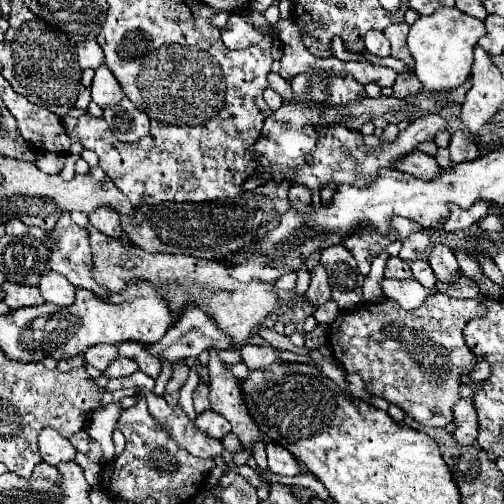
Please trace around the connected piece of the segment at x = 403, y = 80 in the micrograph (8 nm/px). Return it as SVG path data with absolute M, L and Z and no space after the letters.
M400 73L398 79L396 79L396 83L392 85L392 89L394 89L394 97L404 99L408 95L420 93L422 91L422 83L416 79L414 73Z

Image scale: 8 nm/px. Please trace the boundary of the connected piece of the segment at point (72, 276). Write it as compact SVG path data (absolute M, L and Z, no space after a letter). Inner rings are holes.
M64 213L52 235L56 235L56 247L50 255L50 269L64 275L76 289L88 289L98 297L110 297L112 291L102 287L92 277L92 255L88 243L88 231L78 227L70 213Z

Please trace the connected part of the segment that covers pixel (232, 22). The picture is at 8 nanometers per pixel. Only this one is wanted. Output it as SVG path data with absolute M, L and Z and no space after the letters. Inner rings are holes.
M232 13L224 27L222 41L228 49L246 49L250 45L260 43L262 37L264 37L264 33L260 33L258 29L248 25L240 13Z

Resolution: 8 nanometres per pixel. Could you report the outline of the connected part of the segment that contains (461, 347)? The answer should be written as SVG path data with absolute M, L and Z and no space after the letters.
M442 293L428 295L418 309L404 311L398 303L390 299L380 303L364 303L356 311L344 311L330 325L330 347L332 355L344 369L360 373L366 385L366 393L372 397L382 397L388 403L398 405L418 423L428 427L446 427L452 423L452 405L460 399L460 375L468 375L478 363L476 355L468 351L464 343L462 329L476 315L486 315L486 307L474 299L452 299Z

